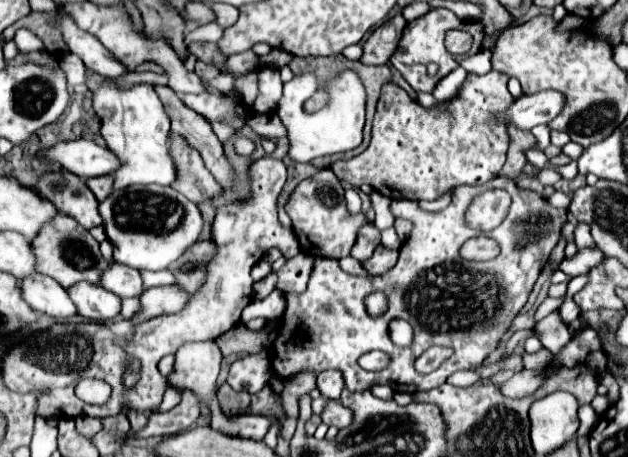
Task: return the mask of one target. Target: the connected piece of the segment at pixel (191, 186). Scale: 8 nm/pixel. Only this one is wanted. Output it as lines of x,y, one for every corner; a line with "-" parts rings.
174,134
170,140
170,154
178,170
178,182
172,184
174,190
184,194
194,204
202,204
210,200
212,196
218,196
222,192
222,186
214,182
212,174
206,170
202,156
198,150
186,142
180,134

